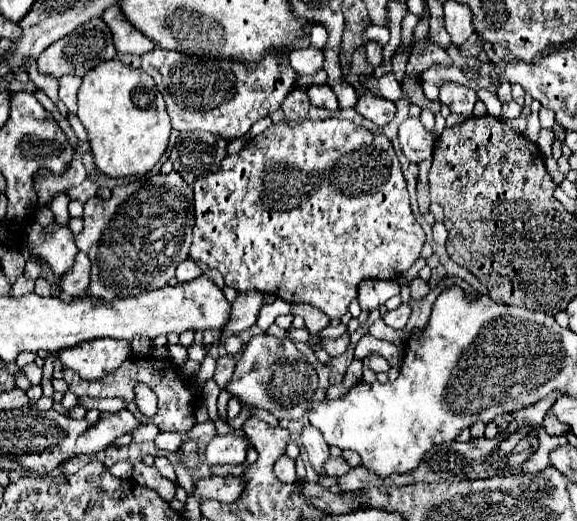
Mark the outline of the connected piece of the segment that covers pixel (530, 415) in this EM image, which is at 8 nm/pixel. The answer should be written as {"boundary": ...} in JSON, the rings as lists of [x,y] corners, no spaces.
{"boundary":[[[556,391],[538,401],[535,405],[526,407],[513,413],[515,420],[526,420],[533,425],[541,425],[543,419],[553,403],[561,397],[561,393]]]}

